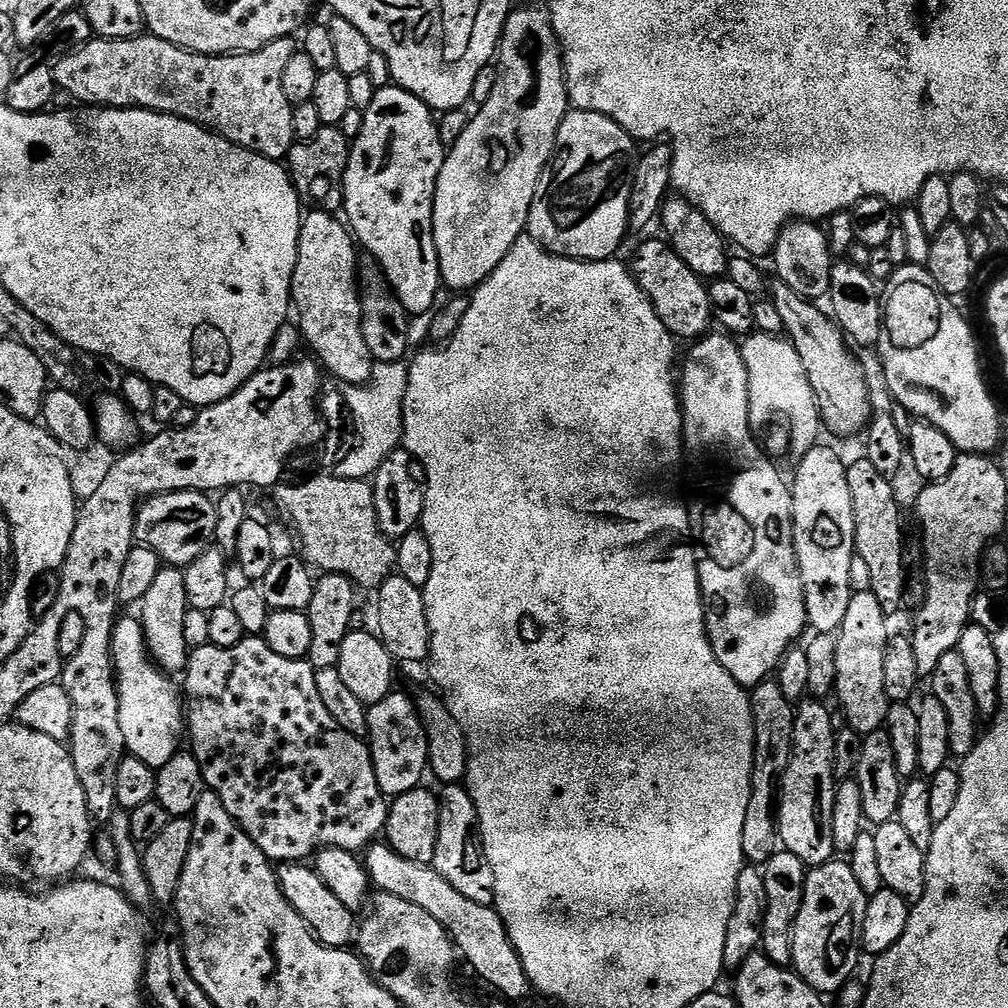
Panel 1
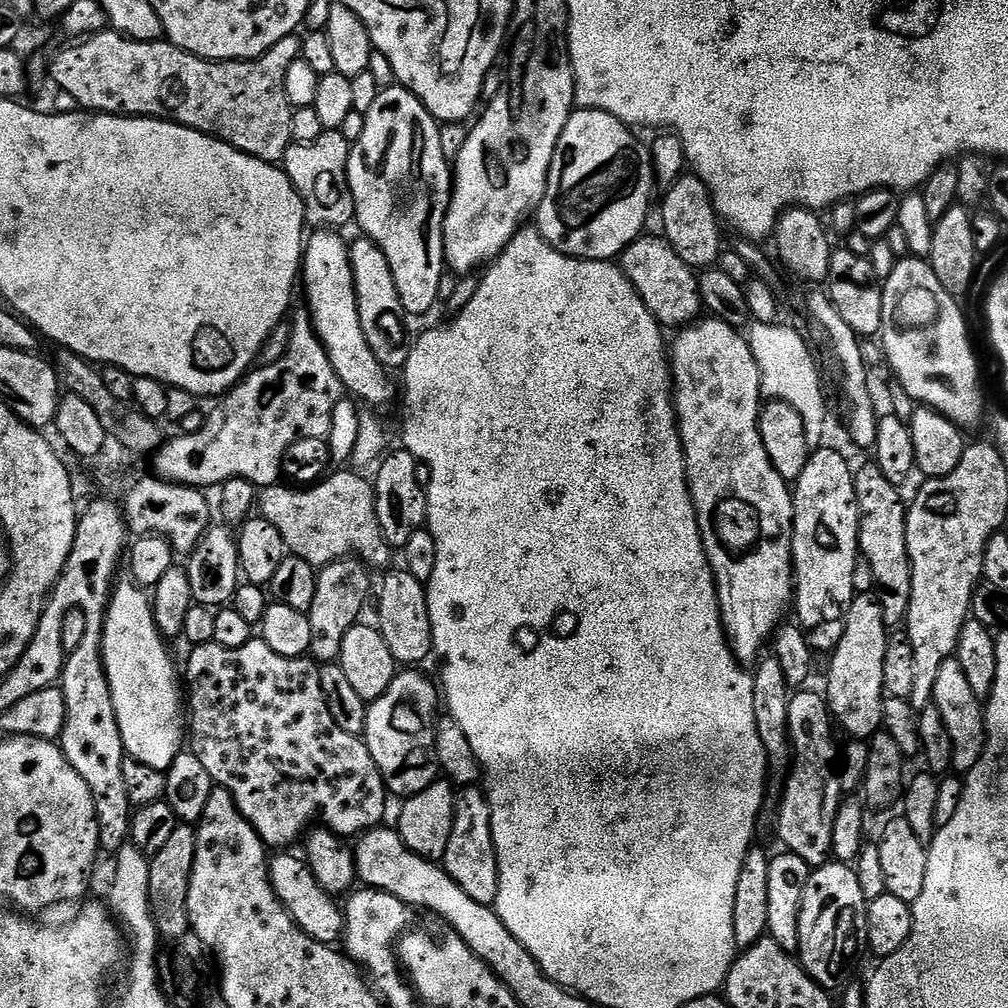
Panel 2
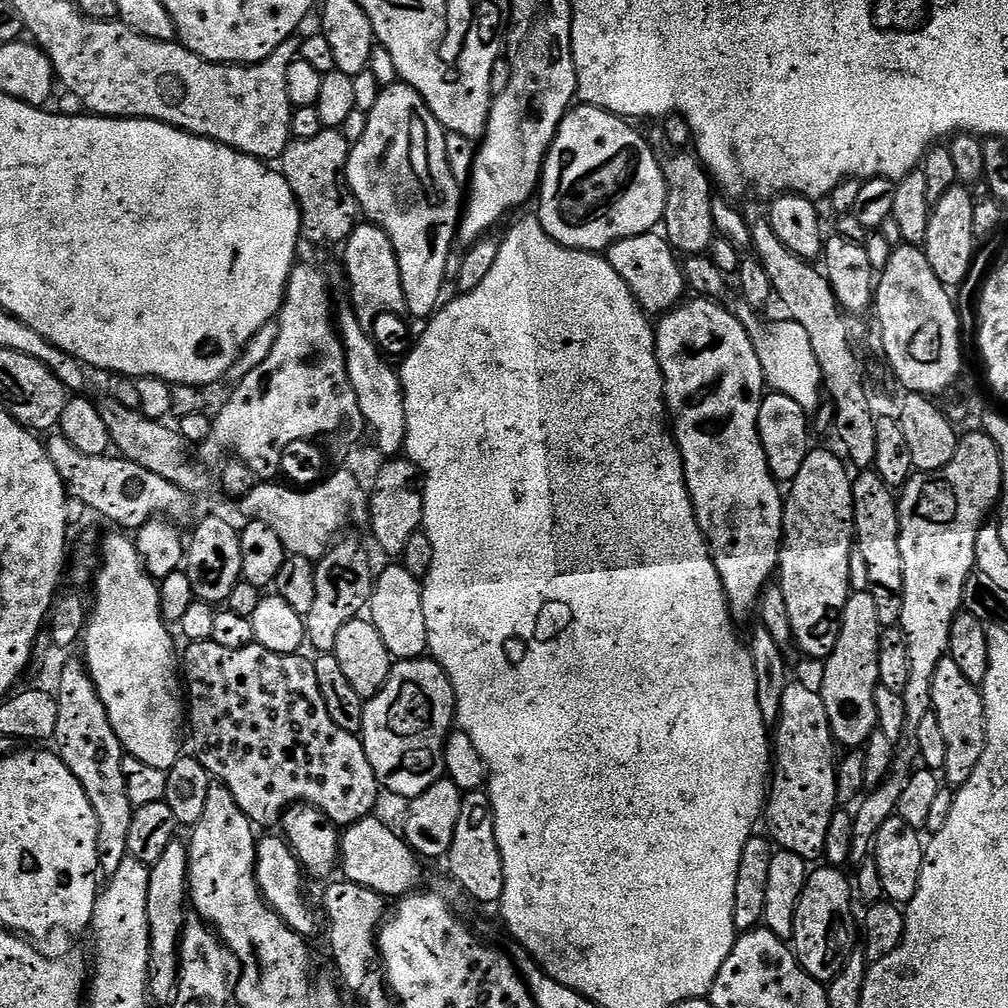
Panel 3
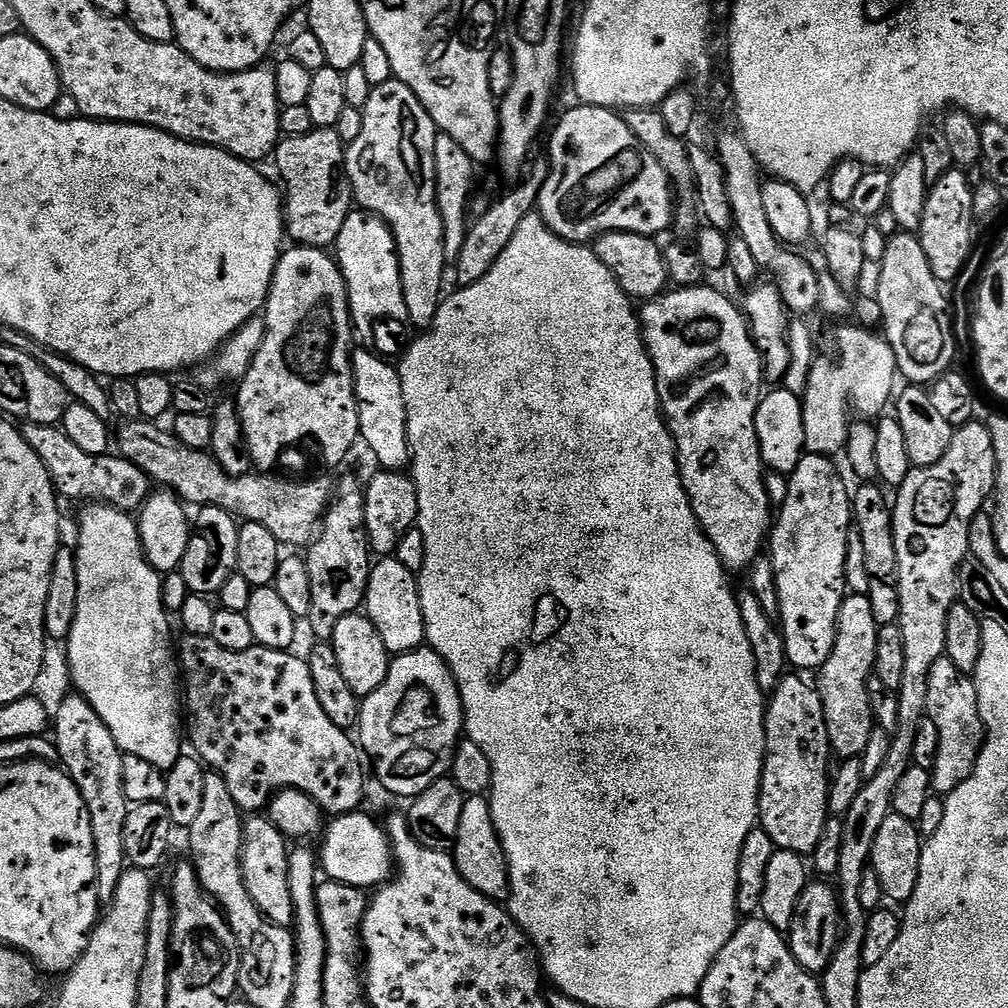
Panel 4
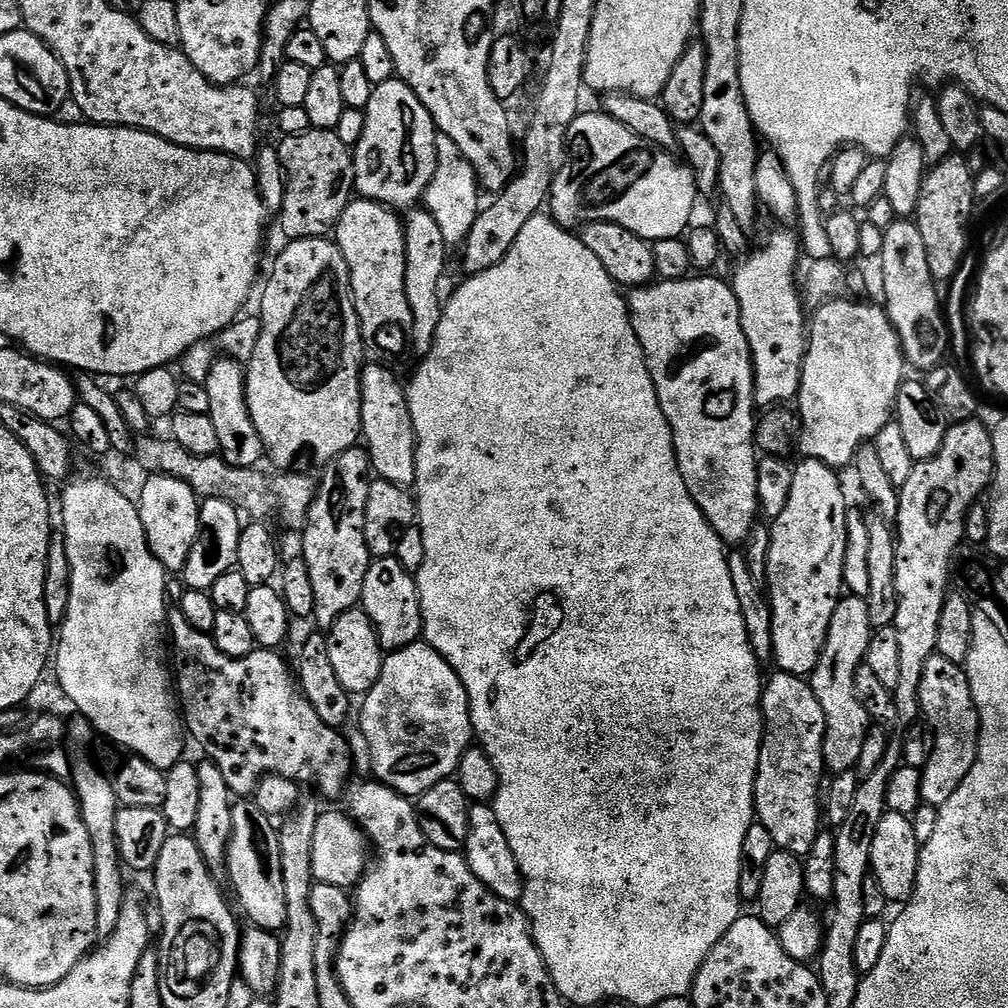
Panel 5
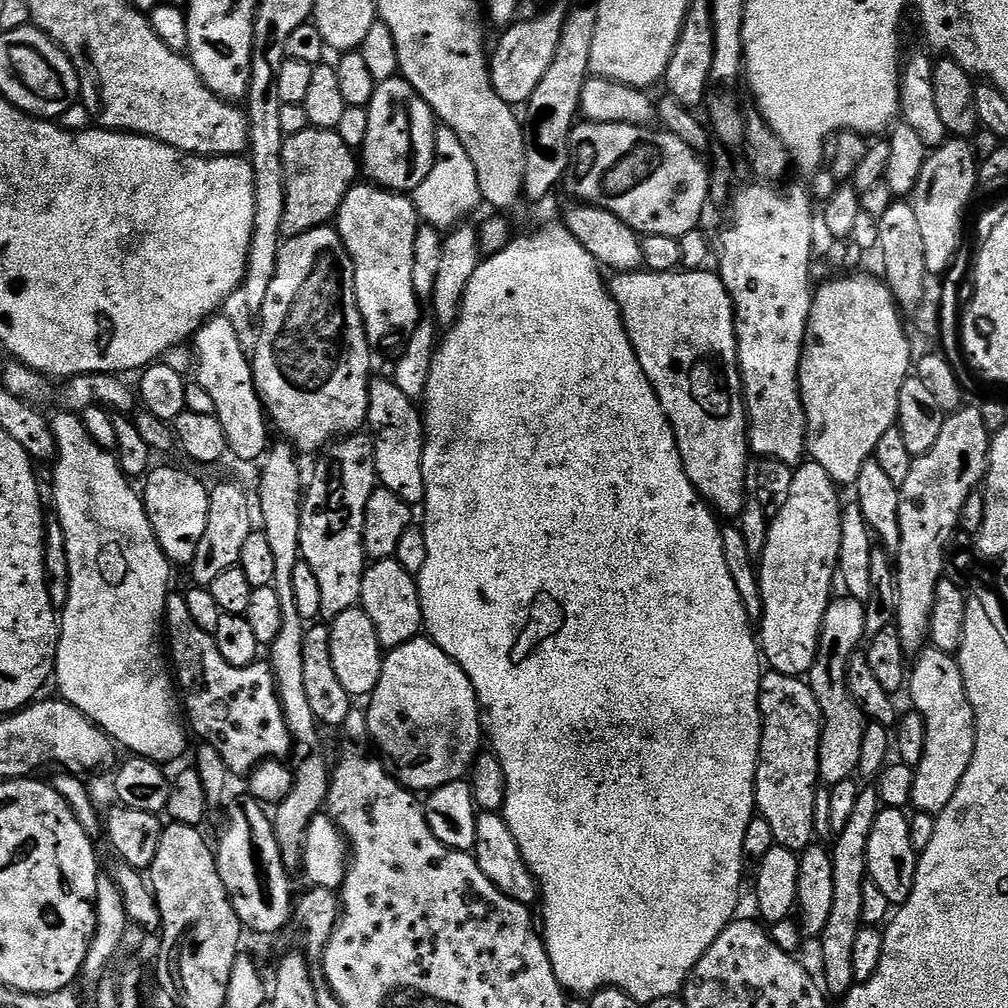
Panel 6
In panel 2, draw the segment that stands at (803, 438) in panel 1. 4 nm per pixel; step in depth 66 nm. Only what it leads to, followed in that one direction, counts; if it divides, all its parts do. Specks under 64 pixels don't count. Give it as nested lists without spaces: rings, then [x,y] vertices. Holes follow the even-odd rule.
[[[751,321],[746,330],[748,345],[758,362],[760,391],[773,401],[788,403],[801,413],[806,425],[820,424],[824,420],[824,388],[820,385],[816,360],[798,331],[780,325]]]

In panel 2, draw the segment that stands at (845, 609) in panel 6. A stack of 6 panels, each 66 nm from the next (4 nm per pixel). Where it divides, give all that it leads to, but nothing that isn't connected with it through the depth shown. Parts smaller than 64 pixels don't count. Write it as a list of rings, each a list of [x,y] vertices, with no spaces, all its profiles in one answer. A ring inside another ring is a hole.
[[[853,595],[844,617],[844,633],[831,653],[828,664],[828,710],[837,725],[841,724],[849,737],[867,741],[883,725],[883,704],[886,697],[882,666],[888,645],[889,629],[884,627],[882,610],[875,595]]]

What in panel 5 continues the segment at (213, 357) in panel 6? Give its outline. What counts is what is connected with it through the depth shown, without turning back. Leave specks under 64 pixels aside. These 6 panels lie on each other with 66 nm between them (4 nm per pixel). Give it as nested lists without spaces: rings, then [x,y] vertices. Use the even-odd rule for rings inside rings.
[[[221,358],[210,370],[202,392],[208,395],[206,411],[210,422],[214,422],[218,434],[218,455],[235,468],[256,468],[259,460],[265,459],[264,443],[250,416],[250,406],[246,398],[246,368],[239,360]]]

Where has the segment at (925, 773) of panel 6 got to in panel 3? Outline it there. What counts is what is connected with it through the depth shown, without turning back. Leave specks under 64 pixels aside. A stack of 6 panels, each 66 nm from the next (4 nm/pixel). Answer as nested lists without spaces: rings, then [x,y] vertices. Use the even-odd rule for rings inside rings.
[[[945,656],[937,665],[932,678],[931,700],[931,709],[946,742],[943,779],[948,779],[949,785],[961,786],[973,774],[984,748],[984,701],[981,689],[973,681],[966,679],[961,672],[960,664],[954,662],[951,656]]]

